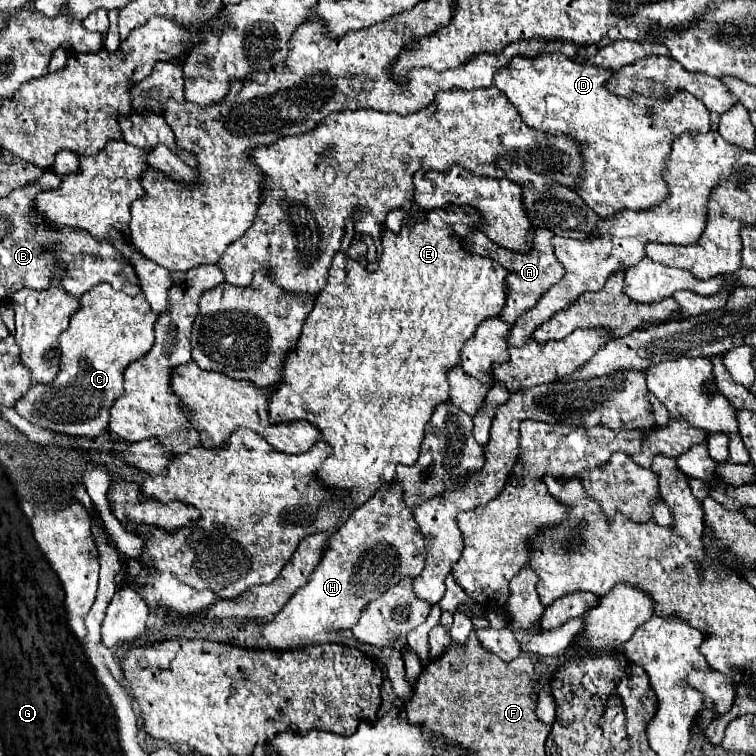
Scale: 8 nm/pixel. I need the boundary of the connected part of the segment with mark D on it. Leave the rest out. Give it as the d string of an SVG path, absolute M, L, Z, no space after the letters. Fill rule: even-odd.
M541 53L539 57L513 57L511 63L493 77L493 85L513 103L527 127L551 135L569 135L581 145L583 173L581 183L577 183L577 195L601 217L615 215L623 209L649 209L667 197L667 183L661 177L661 165L671 153L671 143L687 131L707 133L709 131L709 111L701 101L691 97L691 93L675 93L665 101L657 97L631 97L623 99L611 95L605 87L607 79L613 75L611 69L575 63L563 53Z

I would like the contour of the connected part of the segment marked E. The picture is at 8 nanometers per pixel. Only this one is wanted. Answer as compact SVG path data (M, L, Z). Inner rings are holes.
M451 207L447 211L445 209L427 211L425 221L415 223L415 225L411 223L409 227L403 227L403 231L399 235L385 229L385 233L383 233L383 253L379 257L377 273L365 273L363 267L353 267L355 261L341 257L343 251L339 251L335 255L335 261L333 261L331 269L329 269L327 285L317 295L313 311L305 317L301 337L299 337L295 349L289 353L287 361L283 363L279 389L275 393L271 393L271 397L269 397L269 421L271 423L291 423L291 421L303 421L305 419L307 423L311 423L311 425L315 425L319 429L321 439L331 445L331 453L323 461L323 465L319 467L319 473L317 473L319 479L317 481L321 485L337 491L343 497L343 503L345 503L347 509L355 509L355 507L363 505L365 501L369 501L379 491L381 485L393 481L397 465L413 465L417 461L419 449L421 449L421 443L423 443L423 437L425 437L425 425L431 421L431 415L433 415L435 407L449 399L447 369L459 365L461 347L463 347L463 343L467 339L471 339L475 335L475 329L479 327L479 323L483 323L487 317L497 317L501 313L503 305L505 305L507 269L497 265L493 259L477 257L477 255L467 253L463 249L463 245L461 245L459 237L467 235L469 231L475 231L477 221L479 221L479 215L475 213L475 209L471 209L471 207L461 207L461 209ZM451 231L455 231L459 235L451 237Z

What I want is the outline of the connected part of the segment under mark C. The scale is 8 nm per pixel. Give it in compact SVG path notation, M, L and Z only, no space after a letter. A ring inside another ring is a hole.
M107 283L95 285L79 299L79 311L71 317L67 331L61 333L59 337L59 343L63 343L59 375L53 379L51 385L33 385L29 393L15 403L15 411L27 421L31 421L33 425L41 429L51 429L55 433L85 435L85 437L101 435L109 425L111 405L123 393L123 371L127 369L129 363L149 353L155 341L153 325L157 319L159 319L159 313L155 313L149 307L143 293L139 293L137 297L129 297L121 291L115 291Z

